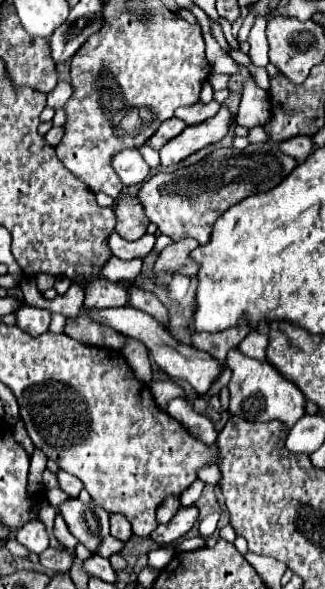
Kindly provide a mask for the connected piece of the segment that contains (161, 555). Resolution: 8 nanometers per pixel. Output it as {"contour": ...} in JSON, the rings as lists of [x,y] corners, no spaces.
{"contour":[[[163,546],[163,548],[159,548],[159,550],[149,552],[149,562],[147,562],[147,566],[149,566],[151,570],[161,572],[161,570],[167,566],[167,562],[171,562],[173,556],[175,556],[175,548],[173,548],[173,546]]]}

